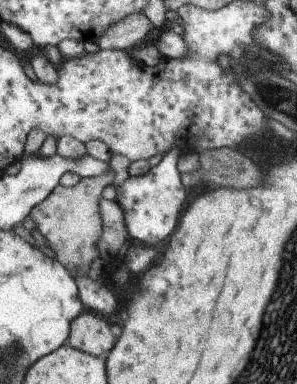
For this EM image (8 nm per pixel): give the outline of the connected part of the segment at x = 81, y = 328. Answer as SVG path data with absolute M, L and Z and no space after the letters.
M86 310L72 323L71 338L67 344L85 353L104 356L114 348L116 336L100 314Z

